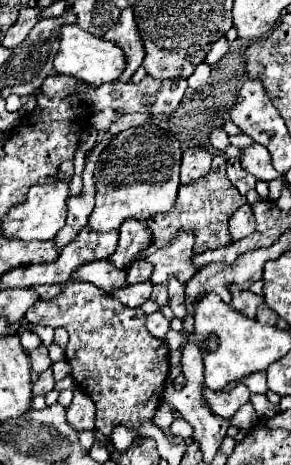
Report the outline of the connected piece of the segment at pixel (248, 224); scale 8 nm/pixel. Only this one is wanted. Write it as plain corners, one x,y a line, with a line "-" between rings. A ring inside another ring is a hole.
243,205
231,219
229,219
229,235
231,241
239,241
247,235
251,235
255,231
255,219
253,219
253,211
251,205

